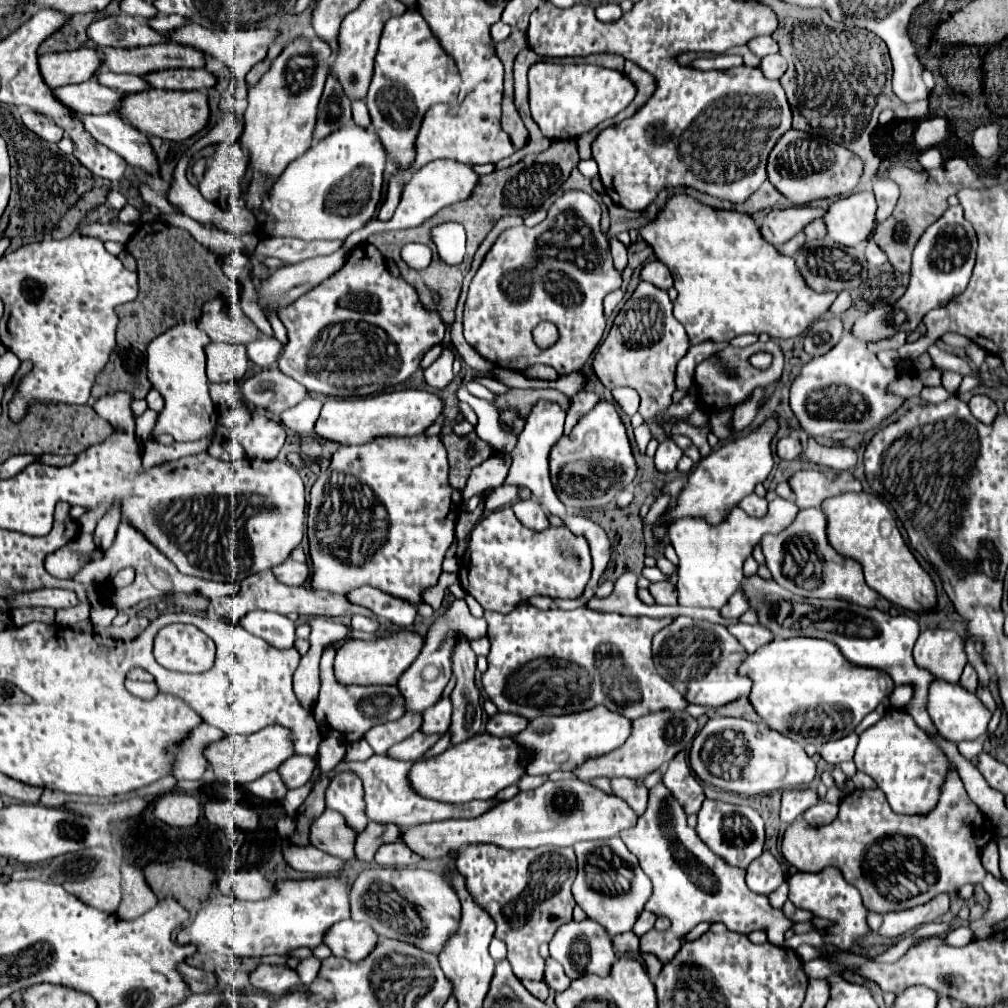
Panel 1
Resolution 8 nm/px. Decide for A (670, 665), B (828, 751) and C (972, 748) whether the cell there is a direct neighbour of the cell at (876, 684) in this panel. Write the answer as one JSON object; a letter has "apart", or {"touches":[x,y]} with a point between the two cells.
{"A":{"touches":[746,675]},"B":{"touches":[836,739]},"C":"apart"}

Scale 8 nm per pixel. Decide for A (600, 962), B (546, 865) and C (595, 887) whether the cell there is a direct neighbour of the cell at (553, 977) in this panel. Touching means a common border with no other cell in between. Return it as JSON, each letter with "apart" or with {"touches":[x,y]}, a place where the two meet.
{"A":{"touches":[561,967]},"B":{"touches":[543,969]},"C":"apart"}

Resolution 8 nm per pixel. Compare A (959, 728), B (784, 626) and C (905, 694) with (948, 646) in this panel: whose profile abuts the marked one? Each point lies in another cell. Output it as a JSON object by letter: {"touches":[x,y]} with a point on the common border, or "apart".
{"A":{"touches":[947,680]},"B":{"touches":[914,659]},"C":"apart"}

